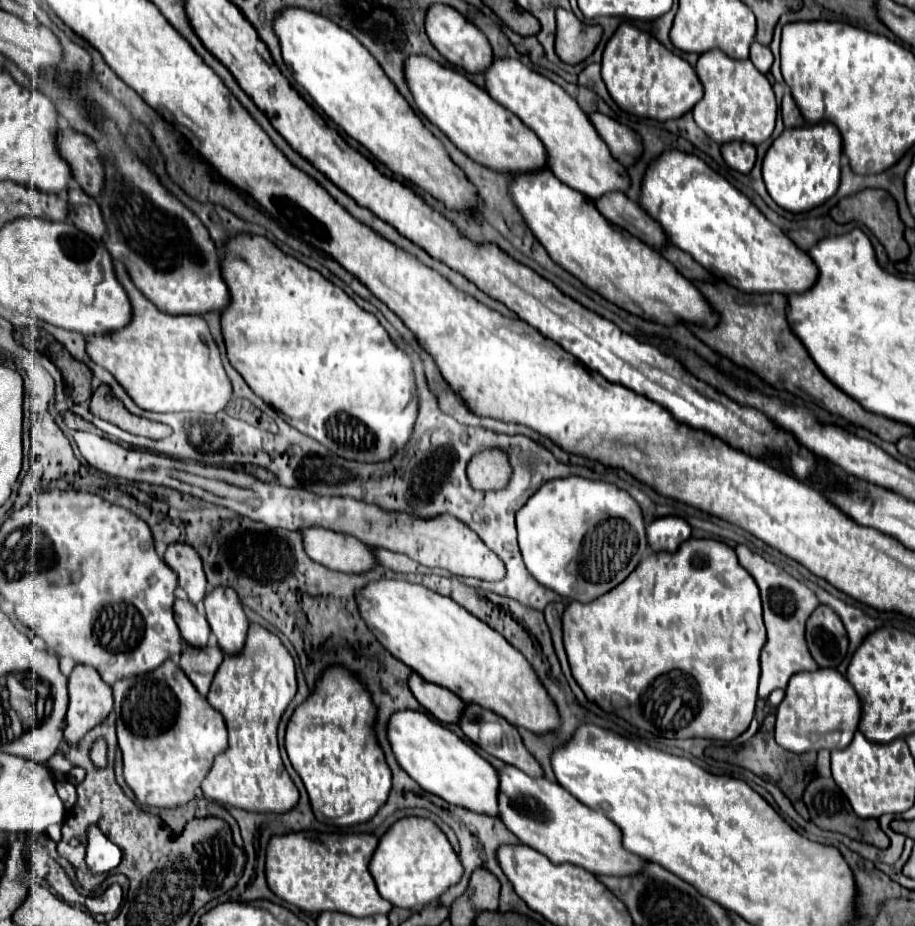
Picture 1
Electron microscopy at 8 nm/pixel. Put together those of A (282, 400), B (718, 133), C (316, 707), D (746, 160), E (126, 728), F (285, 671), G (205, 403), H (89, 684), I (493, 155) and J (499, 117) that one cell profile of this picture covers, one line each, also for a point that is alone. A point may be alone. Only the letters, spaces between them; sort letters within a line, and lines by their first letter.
A
B
C
D
E
F
G
H
I J

